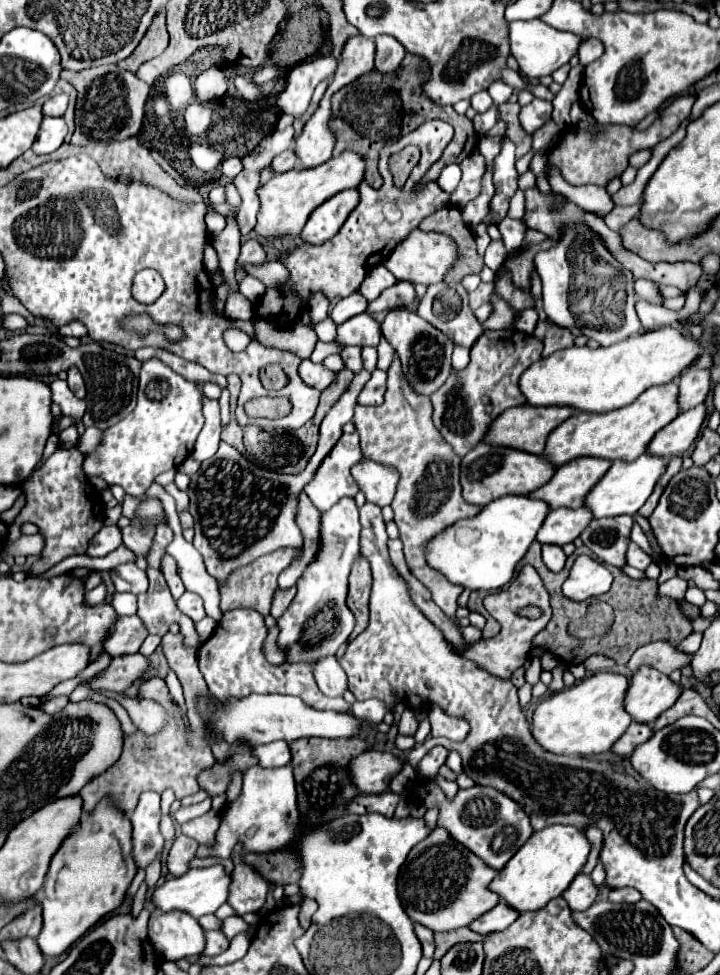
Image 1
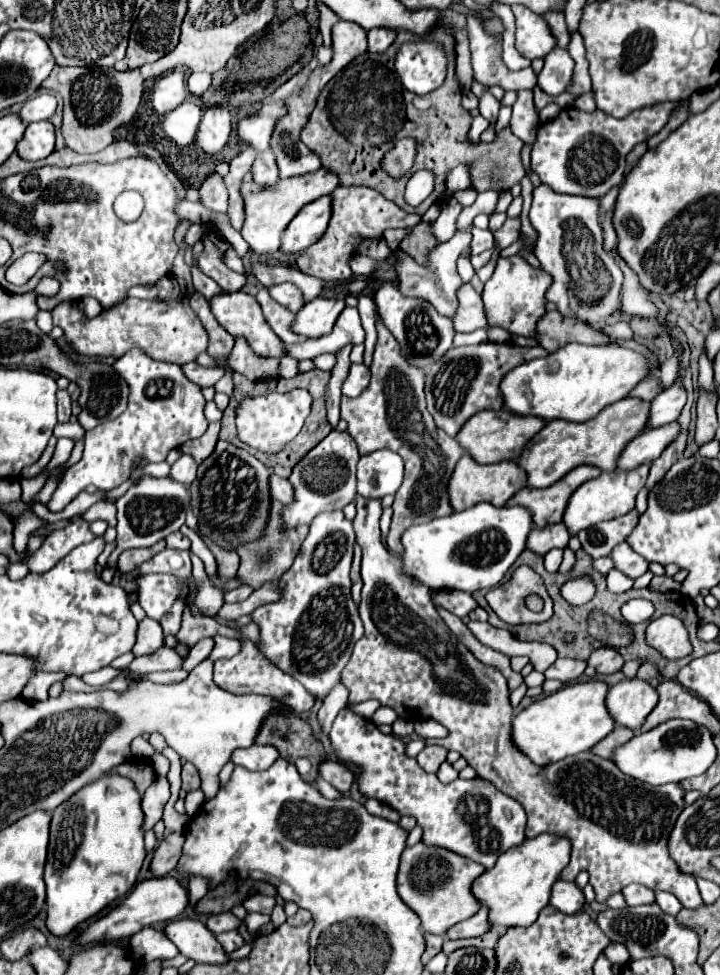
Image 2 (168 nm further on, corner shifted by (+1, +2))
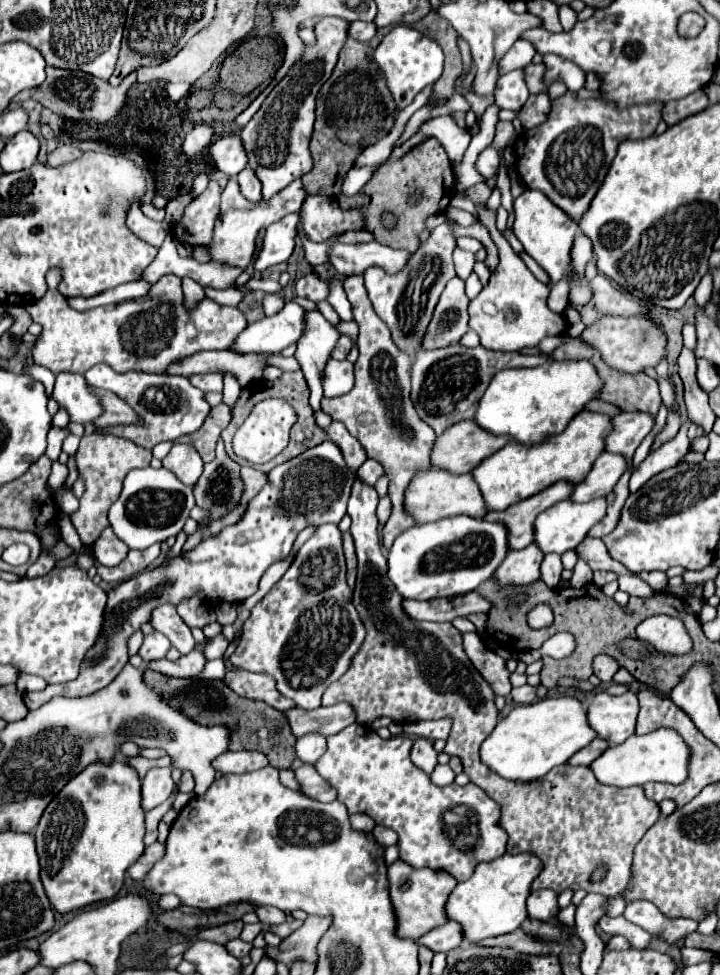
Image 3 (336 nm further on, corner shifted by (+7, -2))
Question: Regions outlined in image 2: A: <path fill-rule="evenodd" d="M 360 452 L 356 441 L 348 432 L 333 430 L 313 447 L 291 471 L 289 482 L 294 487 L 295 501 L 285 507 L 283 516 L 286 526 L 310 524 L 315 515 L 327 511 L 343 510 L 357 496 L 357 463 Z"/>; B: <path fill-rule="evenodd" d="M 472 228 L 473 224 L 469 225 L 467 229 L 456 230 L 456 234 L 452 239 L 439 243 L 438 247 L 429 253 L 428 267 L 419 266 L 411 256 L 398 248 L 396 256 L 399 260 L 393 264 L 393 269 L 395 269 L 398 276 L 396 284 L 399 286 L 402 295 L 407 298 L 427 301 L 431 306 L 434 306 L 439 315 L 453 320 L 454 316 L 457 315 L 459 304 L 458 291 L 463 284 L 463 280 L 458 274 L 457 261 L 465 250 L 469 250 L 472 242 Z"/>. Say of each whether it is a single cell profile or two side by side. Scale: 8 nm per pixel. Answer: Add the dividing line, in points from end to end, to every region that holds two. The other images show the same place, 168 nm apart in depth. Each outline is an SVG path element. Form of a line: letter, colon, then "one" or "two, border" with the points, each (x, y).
A: one
B: one

